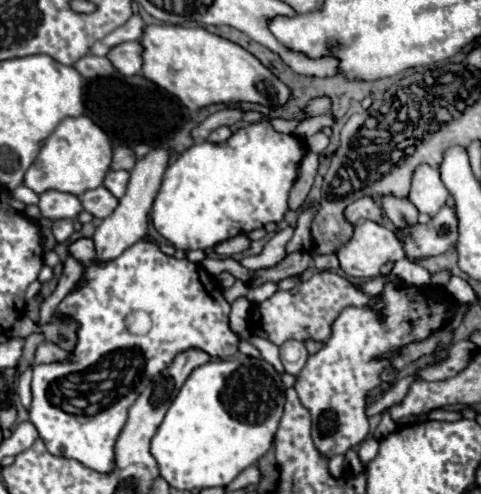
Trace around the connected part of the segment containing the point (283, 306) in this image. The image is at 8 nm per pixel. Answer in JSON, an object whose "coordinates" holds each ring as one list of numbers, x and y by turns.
{"coordinates":[[318,272,310,280,300,282,296,288,292,288,288,292,280,290,272,298,258,304,250,316,250,332,254,326,256,336,262,336,262,338,274,342,276,346,284,344,286,340,304,342,304,340,312,338,312,340,324,342,330,336,332,320,336,320,336,316,346,306,368,304,368,300,370,300,370,296,364,296,364,292,360,292,356,288,356,284,348,282,346,278,332,274,332,272]]}

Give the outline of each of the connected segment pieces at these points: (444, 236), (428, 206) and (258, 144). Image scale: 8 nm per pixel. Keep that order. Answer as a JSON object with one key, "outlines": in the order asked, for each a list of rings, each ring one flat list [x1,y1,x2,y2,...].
{"outlines":[[[444,206,428,224,406,226,400,230,404,252,410,260,446,254,456,244,456,212]],[[422,164,412,176,412,186,408,198,420,212,434,216,448,200,448,190,440,184,440,174,436,168]],[[270,122,242,126,226,144,200,142,190,146,166,168,160,192,152,206,154,228,180,250,206,250,238,234,246,234,268,222,280,222,288,210,288,192,296,180,300,158,306,154,304,142,292,134,280,134]]]}

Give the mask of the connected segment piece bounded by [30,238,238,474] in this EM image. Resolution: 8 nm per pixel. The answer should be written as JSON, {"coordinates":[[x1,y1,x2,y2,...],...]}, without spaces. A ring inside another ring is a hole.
{"coordinates":[[88,238,74,242,70,246,70,252,76,260,82,262,84,272,88,272,88,284,84,284,80,292,70,292,60,302,56,316,60,316,60,312,68,312,76,322,80,322,78,346,70,356,72,362,34,366,30,422,36,426,48,452,52,452,54,456,74,458,100,474,110,474,116,468,114,444,126,424,128,408,138,398,138,390,142,390,144,384,150,382,152,376,156,376,160,370,164,370,182,350,200,348,214,358,236,356,238,336,228,326,230,304,222,296,222,286,218,284,218,280,214,282,214,276,208,276,208,272,200,264,188,262,186,258,176,260,172,256,166,256,156,244,146,240,138,240,128,248,128,252,112,260,112,264,92,264,92,240],[132,310,146,310,150,314,152,330,148,334,134,336,128,332,124,320]]}

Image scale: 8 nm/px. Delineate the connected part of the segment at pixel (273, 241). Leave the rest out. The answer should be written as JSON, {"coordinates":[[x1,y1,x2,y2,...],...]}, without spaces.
{"coordinates":[[289,226,284,230,276,232,262,248,260,254,256,256,248,256,248,258,242,258,240,264,252,272,258,272,258,270,264,270,264,268,274,268,276,264,280,264,284,258,286,258,286,252,284,252,284,244,292,238,294,234,294,227]]}

